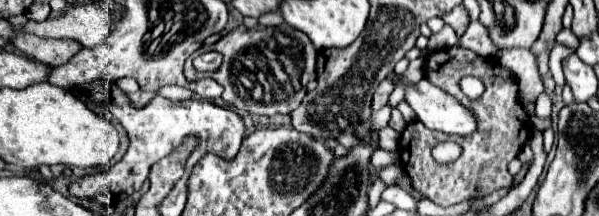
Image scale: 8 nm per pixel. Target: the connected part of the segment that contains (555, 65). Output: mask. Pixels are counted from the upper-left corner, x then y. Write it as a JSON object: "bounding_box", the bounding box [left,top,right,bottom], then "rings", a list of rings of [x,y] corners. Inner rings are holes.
{"bounding_box":[549,44,575,86],"rings":[[[556,44],[550,52],[549,69],[551,74],[559,86],[564,86],[566,83],[562,68],[562,59],[567,55],[573,54],[575,51],[561,44]]]}

